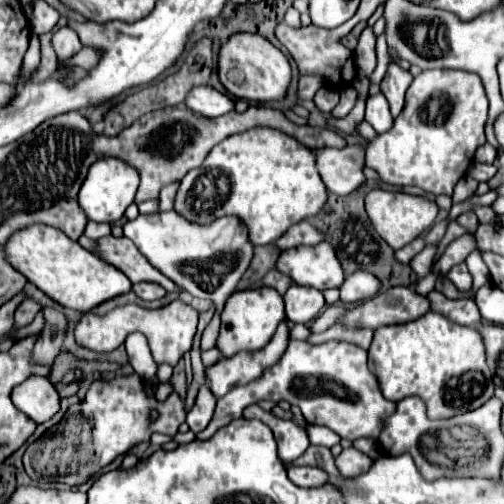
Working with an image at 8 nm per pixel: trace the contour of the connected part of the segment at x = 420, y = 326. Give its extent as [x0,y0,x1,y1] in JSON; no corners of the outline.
[368,312,494,418]

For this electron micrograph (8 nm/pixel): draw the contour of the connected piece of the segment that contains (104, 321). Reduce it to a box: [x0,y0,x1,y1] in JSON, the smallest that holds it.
[74,300,198,366]

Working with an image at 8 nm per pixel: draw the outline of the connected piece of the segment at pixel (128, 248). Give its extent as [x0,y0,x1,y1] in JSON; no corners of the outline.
[98,236,180,292]

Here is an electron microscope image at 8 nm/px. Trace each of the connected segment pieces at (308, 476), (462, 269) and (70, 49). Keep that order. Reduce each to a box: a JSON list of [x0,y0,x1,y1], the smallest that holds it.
[[288,466,330,488],[446,262,472,292],[52,26,82,60]]

